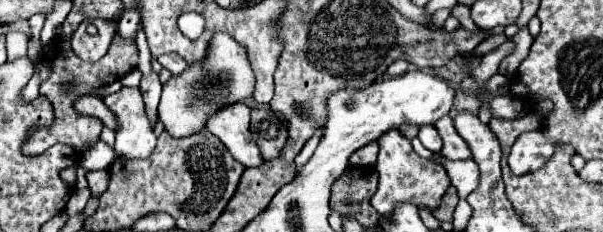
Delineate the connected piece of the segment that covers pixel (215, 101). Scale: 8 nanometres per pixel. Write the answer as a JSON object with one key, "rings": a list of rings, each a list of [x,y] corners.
{"rings":[[[216,33],[212,37],[210,53],[206,55],[206,61],[200,65],[188,67],[184,71],[184,75],[172,77],[162,87],[158,115],[160,115],[160,121],[164,123],[164,129],[172,137],[194,135],[196,131],[200,131],[204,127],[204,119],[208,113],[212,113],[224,105],[242,101],[244,97],[250,97],[254,91],[254,75],[252,75],[248,59],[246,59],[246,51],[242,45],[238,45],[226,33]]]}

